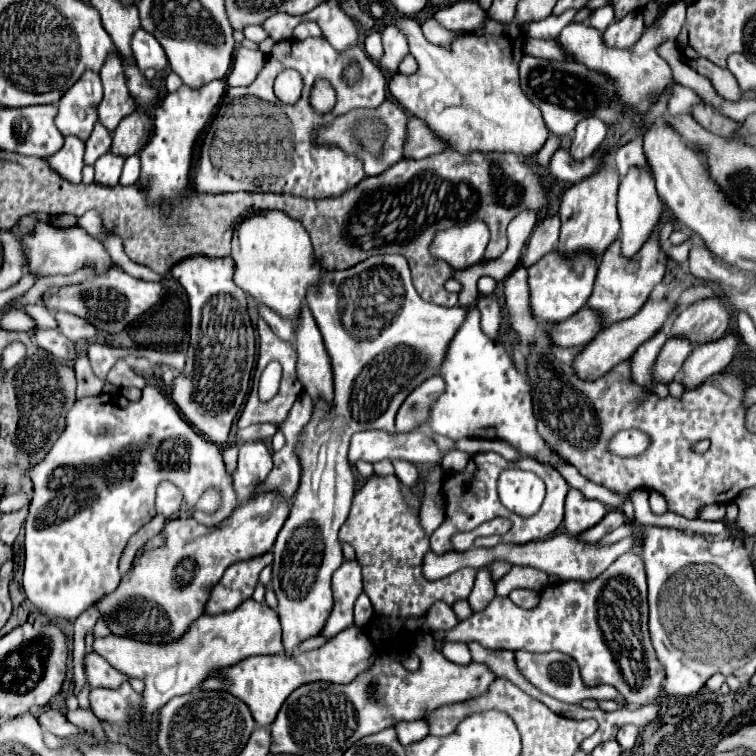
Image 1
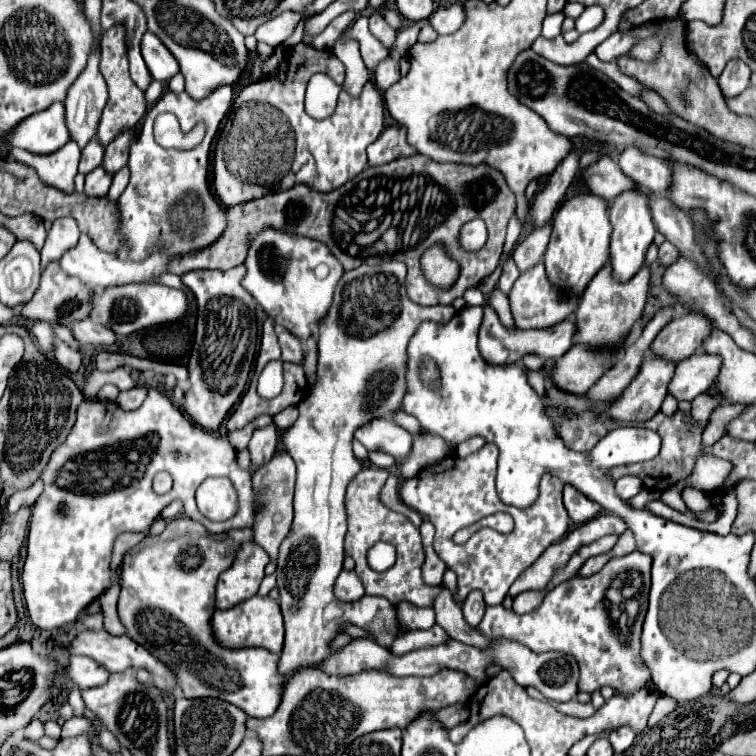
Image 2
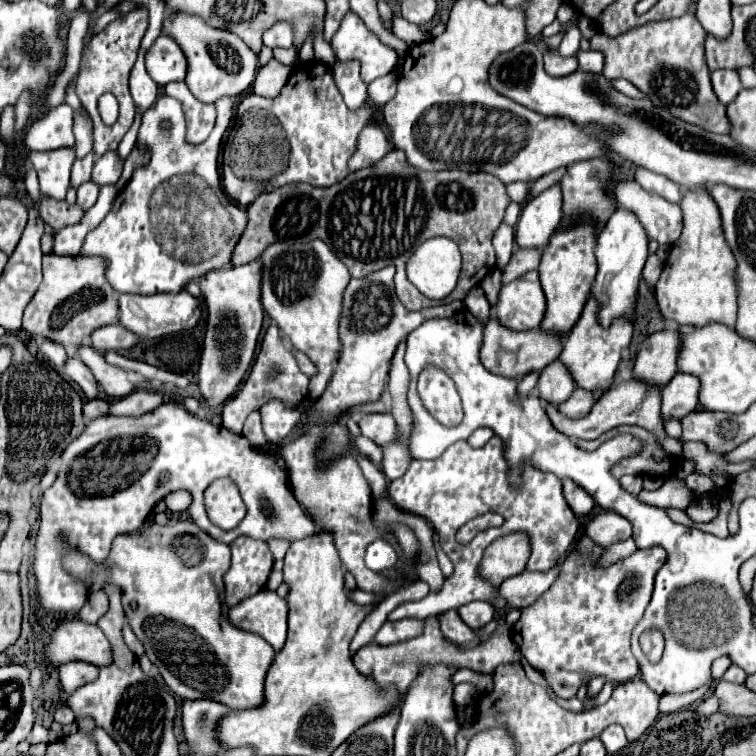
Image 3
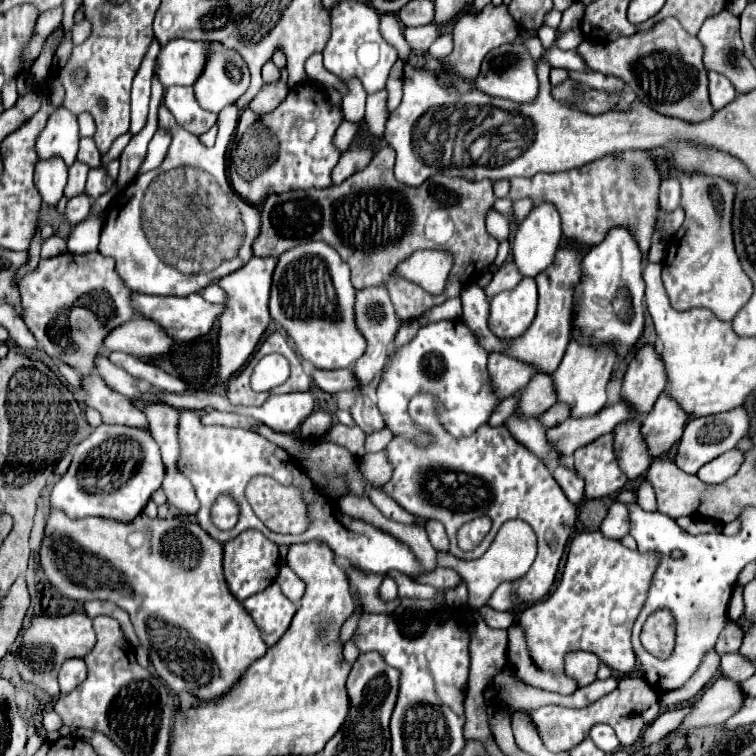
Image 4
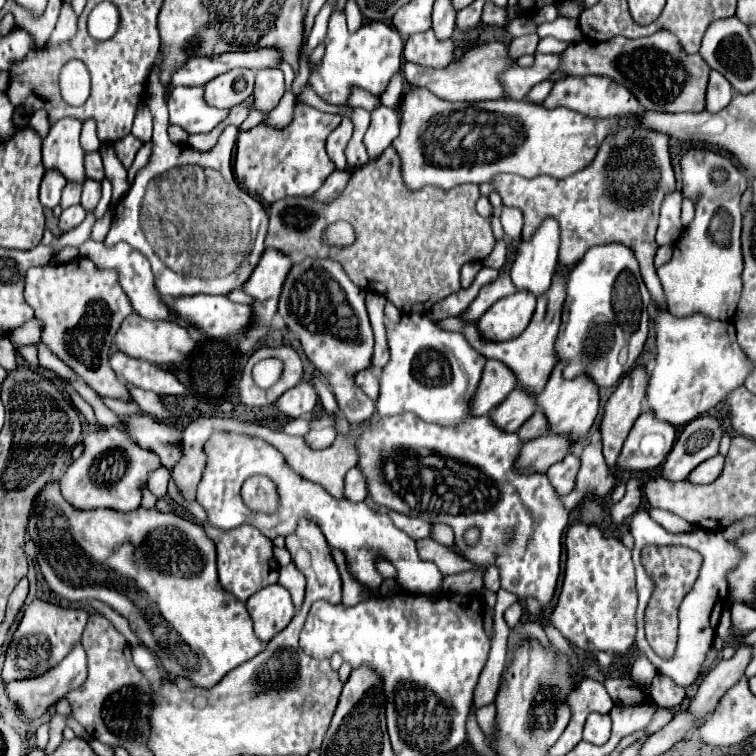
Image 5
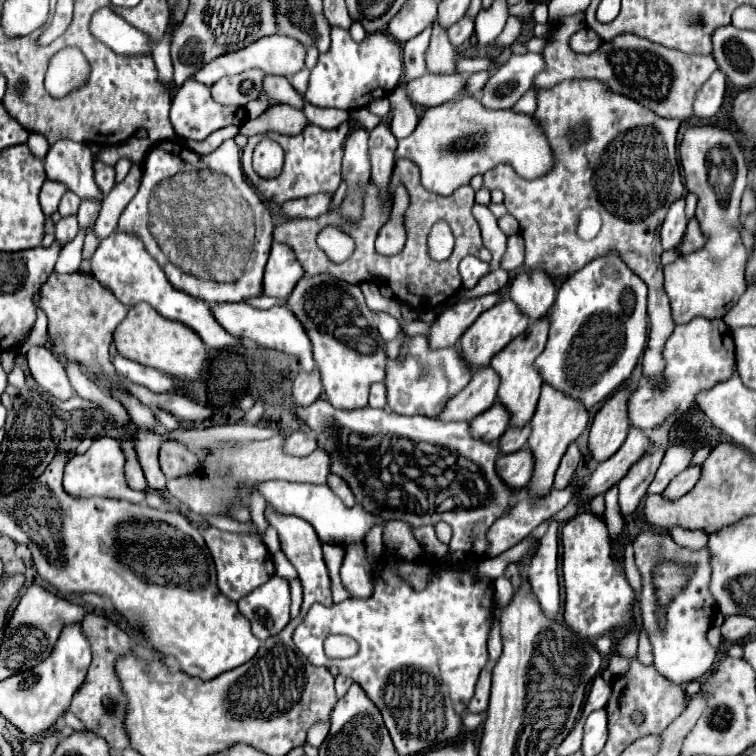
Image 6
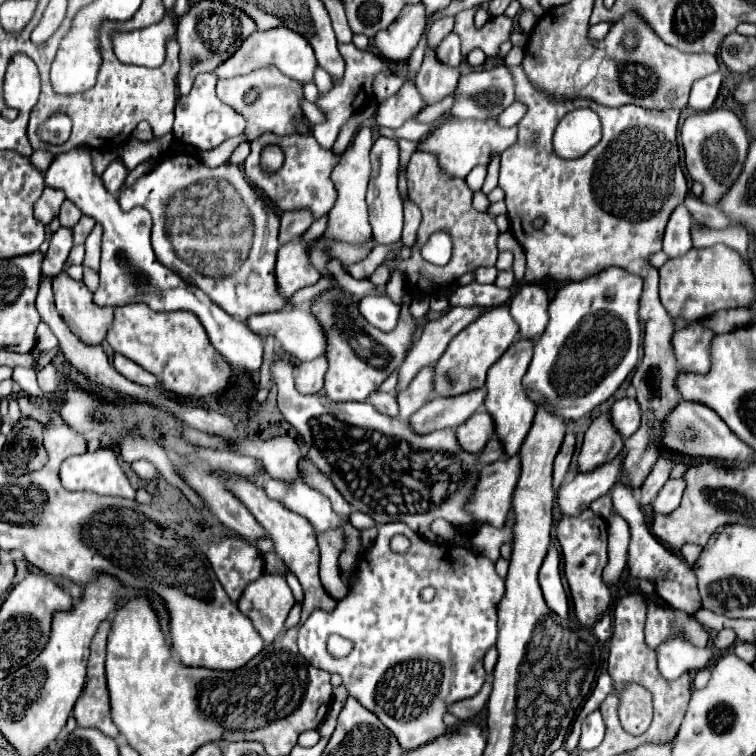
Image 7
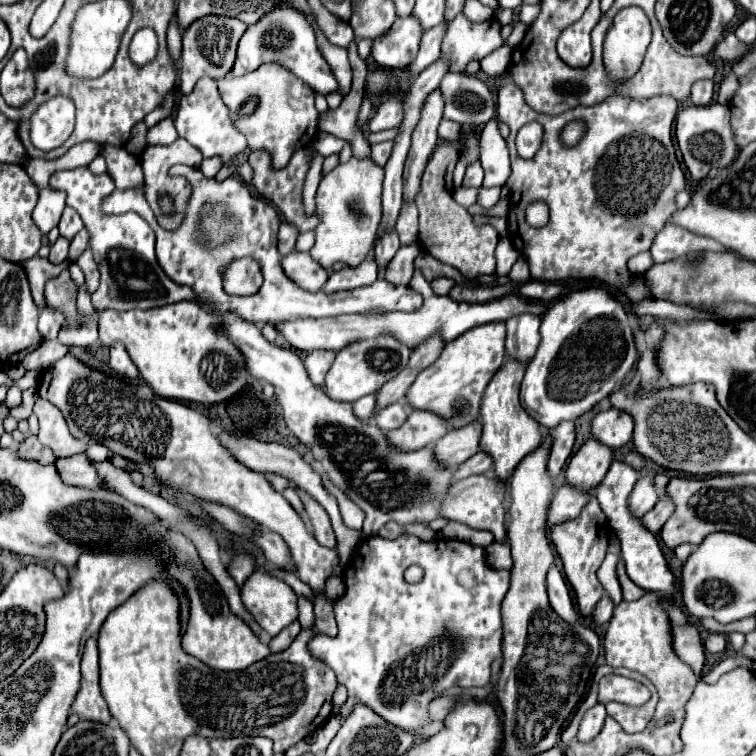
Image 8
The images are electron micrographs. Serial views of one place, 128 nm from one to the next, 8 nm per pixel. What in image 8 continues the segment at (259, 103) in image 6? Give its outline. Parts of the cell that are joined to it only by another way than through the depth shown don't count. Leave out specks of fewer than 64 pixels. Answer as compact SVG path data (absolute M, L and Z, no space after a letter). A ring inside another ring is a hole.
M352 40L346 50L353 72L352 90L344 96L338 110L328 110L328 112L320 114L320 130L350 142L352 154L356 158L362 159L371 156L372 152L368 140L362 134L362 128L358 126L358 112L360 112L360 104L362 104L364 96L368 69L366 62L360 60L356 40Z

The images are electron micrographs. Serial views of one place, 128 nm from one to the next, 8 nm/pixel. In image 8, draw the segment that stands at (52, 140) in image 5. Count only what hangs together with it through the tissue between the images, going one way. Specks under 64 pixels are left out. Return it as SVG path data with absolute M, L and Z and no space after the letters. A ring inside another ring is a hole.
M90 168L58 170L50 178L50 186L68 194L66 204L80 214L84 228L88 230L88 244L96 264L100 266L100 286L92 294L92 304L96 310L146 310L180 300L198 300L188 286L180 286L164 274L154 256L154 232L140 214L126 212L120 216L106 216L100 210L104 196L114 190L112 178L108 174L92 174ZM232 312L224 314L224 328L244 354L248 372L278 388L278 402L284 410L286 426L312 450L314 458L322 462L330 480L364 510L364 536L376 536L376 532L392 520L412 524L438 518L438 504L450 486L452 470L438 468L436 460L432 460L430 446L418 452L394 450L376 424L362 424L352 414L350 404L334 402L322 388L316 388L312 380L308 380L304 362L296 352L268 342L256 324Z

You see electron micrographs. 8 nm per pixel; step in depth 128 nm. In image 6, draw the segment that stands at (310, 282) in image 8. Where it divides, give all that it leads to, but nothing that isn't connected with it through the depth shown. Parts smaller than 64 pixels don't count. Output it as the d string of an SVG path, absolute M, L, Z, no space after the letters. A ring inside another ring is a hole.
M274 242L264 272L264 294L266 296L288 296L298 280L304 278L304 268L296 260L292 248Z

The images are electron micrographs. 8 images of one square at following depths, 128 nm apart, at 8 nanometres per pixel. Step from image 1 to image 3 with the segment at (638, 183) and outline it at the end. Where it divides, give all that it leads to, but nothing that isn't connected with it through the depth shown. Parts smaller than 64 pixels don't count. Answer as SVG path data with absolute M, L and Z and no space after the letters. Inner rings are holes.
M618 208L606 226L600 230L596 240L596 262L598 274L594 278L590 296L598 302L598 322L608 328L616 318L634 320L636 316L636 302L638 302L638 284L644 262L648 258L648 236L634 216L634 212Z

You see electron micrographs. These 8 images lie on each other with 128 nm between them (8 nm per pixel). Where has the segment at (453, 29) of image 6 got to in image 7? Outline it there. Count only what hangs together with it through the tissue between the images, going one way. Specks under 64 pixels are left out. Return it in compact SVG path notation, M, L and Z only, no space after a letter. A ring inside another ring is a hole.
M452 32L448 34L438 50L436 50L436 58L442 62L442 64L448 64L448 66L460 66L462 62L462 54L460 54L460 38Z

